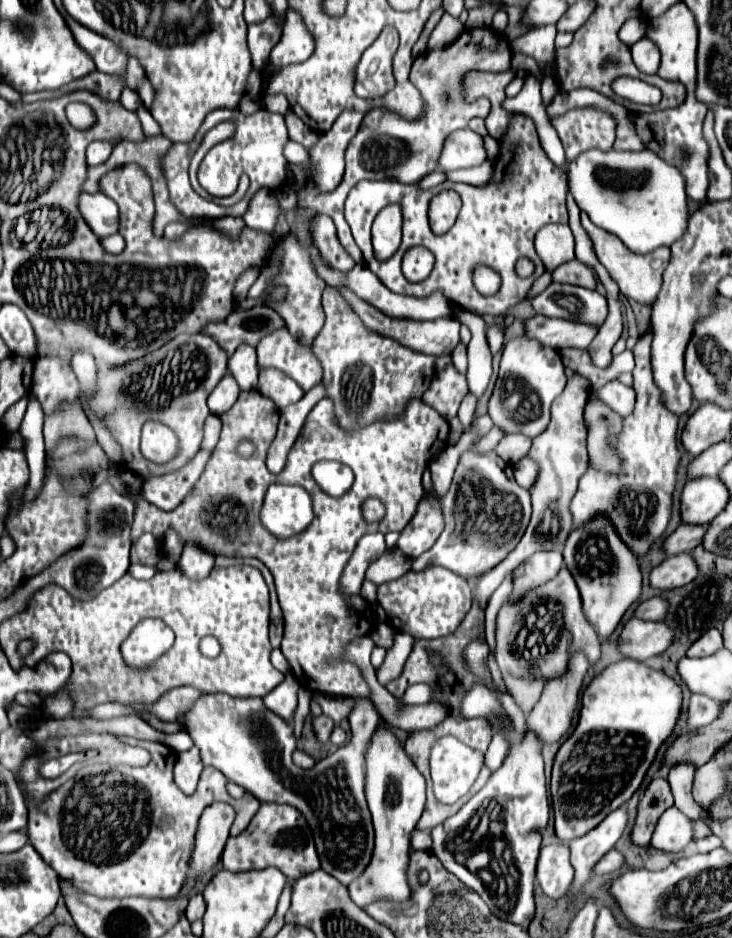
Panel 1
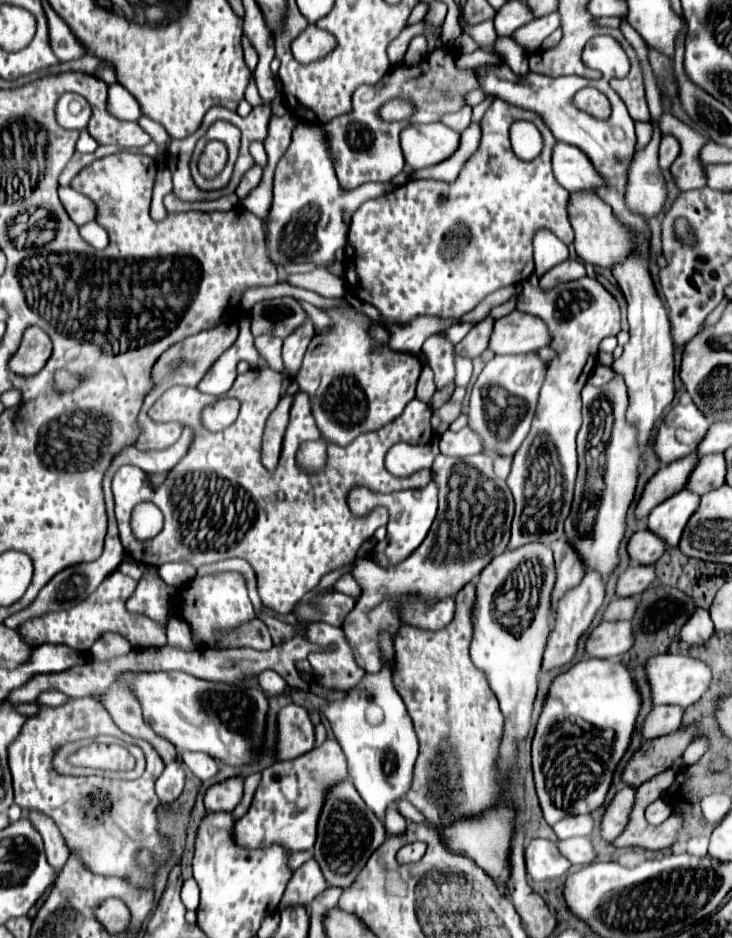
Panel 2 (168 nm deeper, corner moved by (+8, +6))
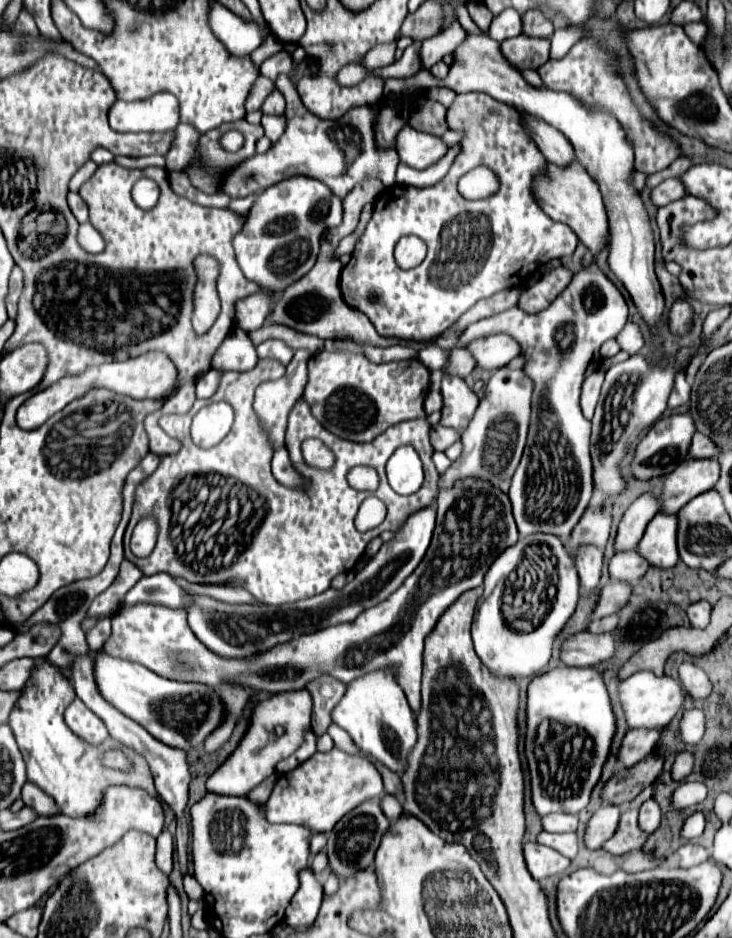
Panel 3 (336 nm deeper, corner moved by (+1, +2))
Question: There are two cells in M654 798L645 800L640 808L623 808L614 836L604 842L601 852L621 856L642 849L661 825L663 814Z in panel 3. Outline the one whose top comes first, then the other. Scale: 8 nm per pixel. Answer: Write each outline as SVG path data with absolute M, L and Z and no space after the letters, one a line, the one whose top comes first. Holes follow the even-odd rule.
M654 798L645 800L639 809L639 826L640 829L645 830L647 833L654 833L661 825L663 814L659 804Z
M623 808L619 827L614 836L604 842L601 852L621 856L627 852L642 849L645 843L652 837L652 833L647 833L640 829L639 826L639 809L640 808Z

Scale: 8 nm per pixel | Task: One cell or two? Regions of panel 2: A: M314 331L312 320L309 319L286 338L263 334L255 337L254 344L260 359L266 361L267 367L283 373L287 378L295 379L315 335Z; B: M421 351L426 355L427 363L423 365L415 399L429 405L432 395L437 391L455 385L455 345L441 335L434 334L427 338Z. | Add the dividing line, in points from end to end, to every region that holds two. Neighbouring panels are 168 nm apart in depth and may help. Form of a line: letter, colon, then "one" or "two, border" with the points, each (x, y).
A: two, border (283, 339), (280, 352), (283, 372)
B: two, border (426, 363), (432, 370), (432, 379), (437, 390)

